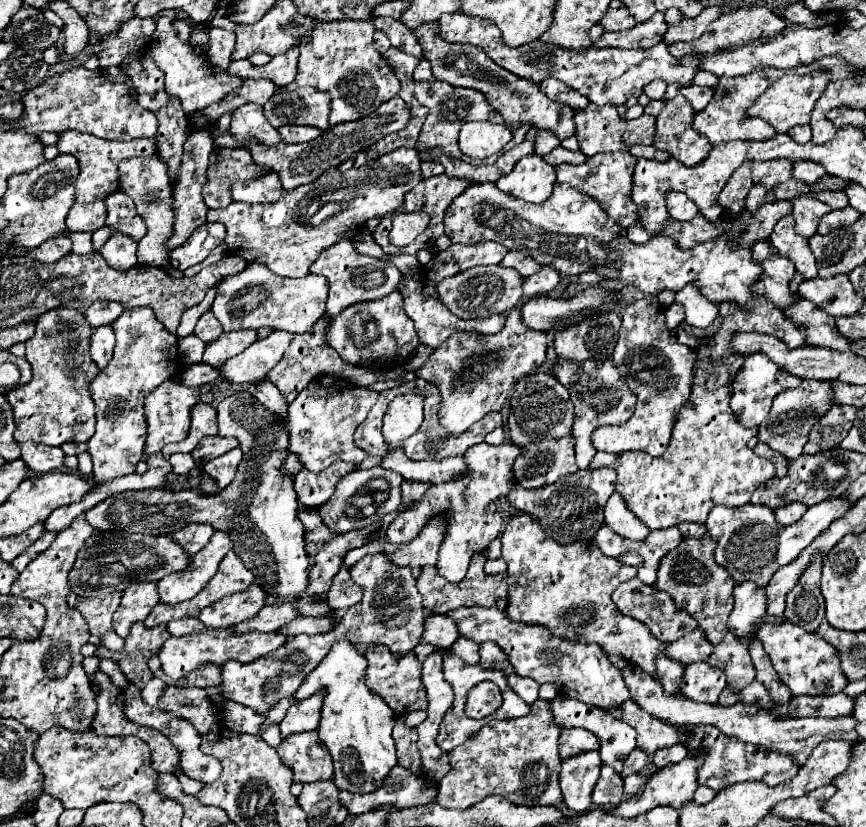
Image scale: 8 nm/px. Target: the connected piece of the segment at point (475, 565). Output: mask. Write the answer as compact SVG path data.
M480 554L480 556L474 556L470 560L470 568L468 568L468 574L462 582L458 584L450 584L448 580L444 580L434 566L428 566L428 568L422 568L422 574L420 578L416 580L418 584L418 592L422 594L422 606L428 610L428 612L434 612L434 614L448 614L452 608L460 608L460 606L494 606L496 598L504 598L506 596L506 578L504 576L488 576L484 572L484 562L486 558Z

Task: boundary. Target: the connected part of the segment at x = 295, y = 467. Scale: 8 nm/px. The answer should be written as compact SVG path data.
M288 452L288 454L286 454L286 462L284 462L284 466L282 466L282 472L288 472L290 476L296 476L300 470L302 470L300 458L298 458L294 452Z

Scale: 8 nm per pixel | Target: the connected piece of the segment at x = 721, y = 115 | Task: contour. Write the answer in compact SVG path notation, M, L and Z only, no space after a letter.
M762 68L762 70L756 70L748 76L734 76L734 78L718 78L718 86L714 86L714 96L712 100L708 102L708 106L698 112L694 118L696 122L692 122L692 128L696 128L696 132L700 132L700 136L708 138L712 146L716 144L722 144L722 142L728 142L728 140L770 140L772 136L776 136L778 132L764 120L764 118L754 118L750 116L748 118L748 108L760 98L760 94L776 81L776 69L775 68Z

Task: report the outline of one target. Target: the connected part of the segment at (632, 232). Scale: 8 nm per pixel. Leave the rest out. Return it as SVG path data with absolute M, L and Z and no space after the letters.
M640 222L632 224L632 228L628 228L626 232L628 232L628 238L630 238L632 242L646 242L646 240L650 238L648 232L644 232L644 226L642 226Z

